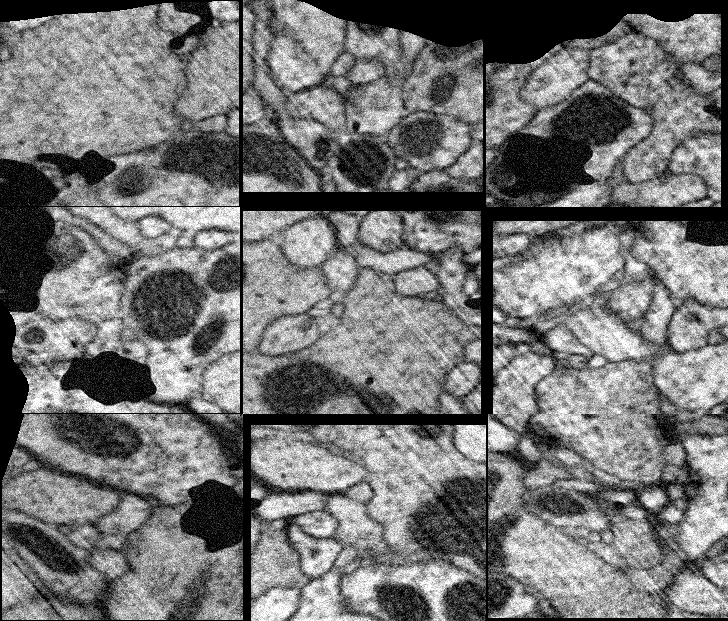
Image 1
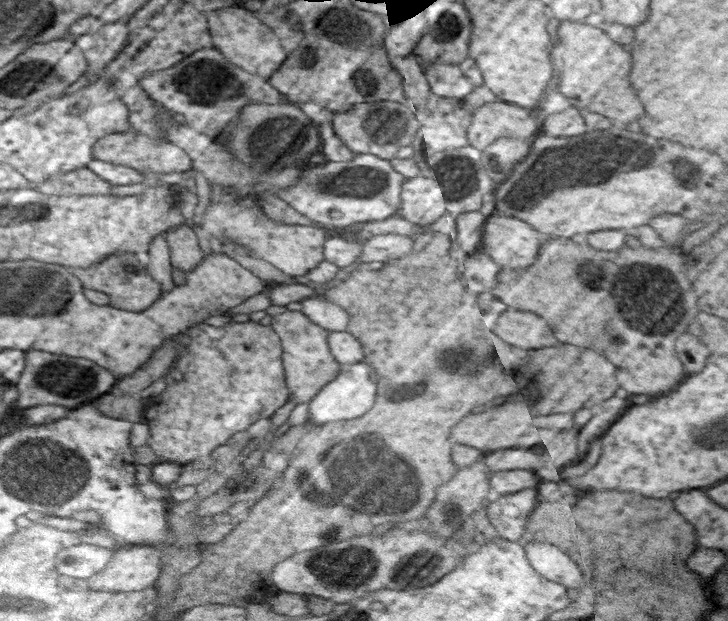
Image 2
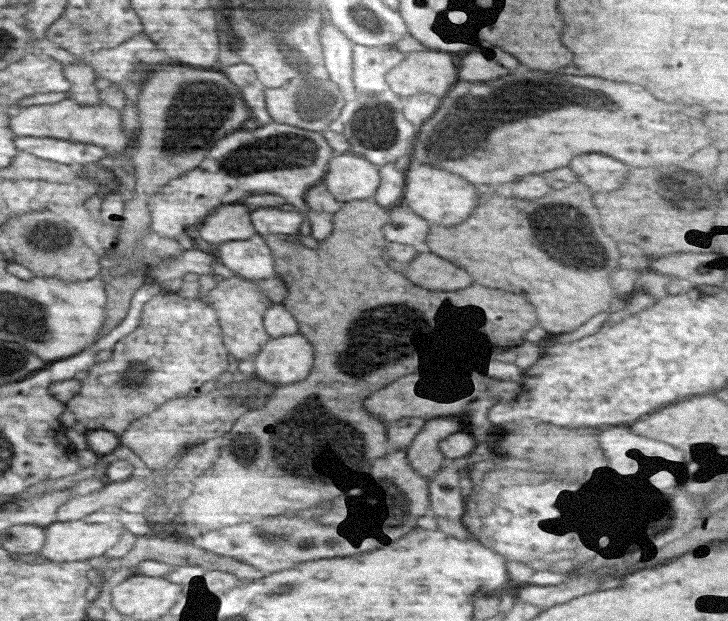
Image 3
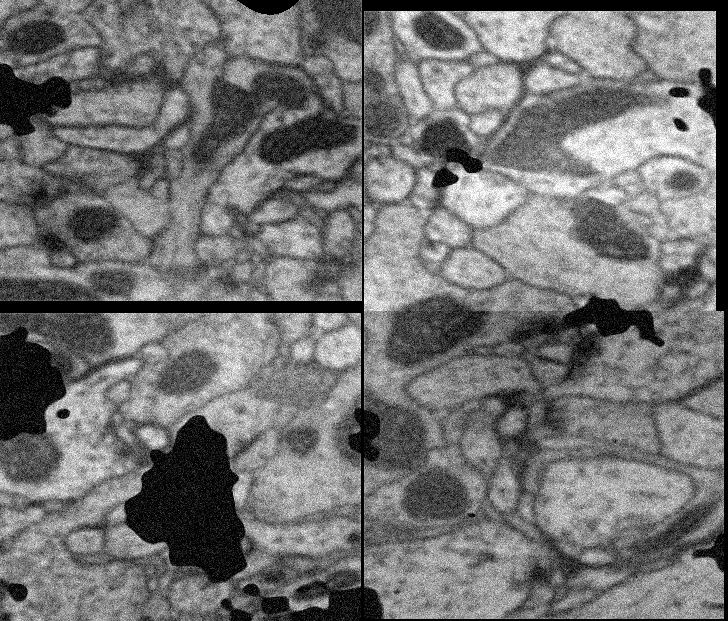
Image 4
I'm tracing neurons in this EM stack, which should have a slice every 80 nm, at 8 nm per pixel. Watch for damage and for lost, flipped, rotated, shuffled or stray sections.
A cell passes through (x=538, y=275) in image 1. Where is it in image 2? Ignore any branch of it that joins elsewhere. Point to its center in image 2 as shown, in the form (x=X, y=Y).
(x=293, y=250)

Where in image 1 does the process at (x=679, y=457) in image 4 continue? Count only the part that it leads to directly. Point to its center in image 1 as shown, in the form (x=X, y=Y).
(x=135, y=513)

